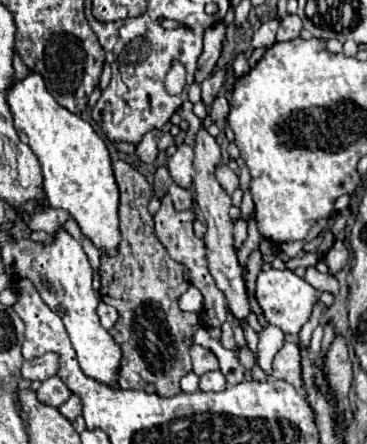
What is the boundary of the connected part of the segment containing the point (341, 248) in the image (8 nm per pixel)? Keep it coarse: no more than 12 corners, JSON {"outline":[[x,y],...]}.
{"outline":[[342,240],[324,254],[332,274],[348,262],[348,248]]}

